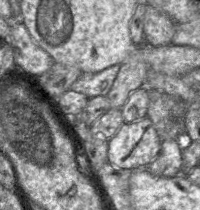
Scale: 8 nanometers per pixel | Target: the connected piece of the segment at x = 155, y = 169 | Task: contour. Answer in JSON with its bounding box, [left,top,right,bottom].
[147,140,183,177]

